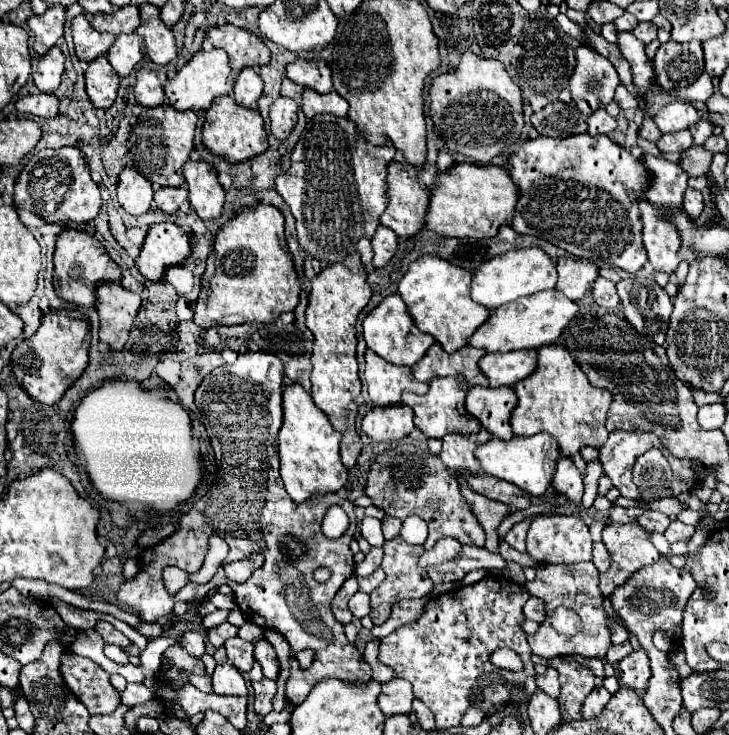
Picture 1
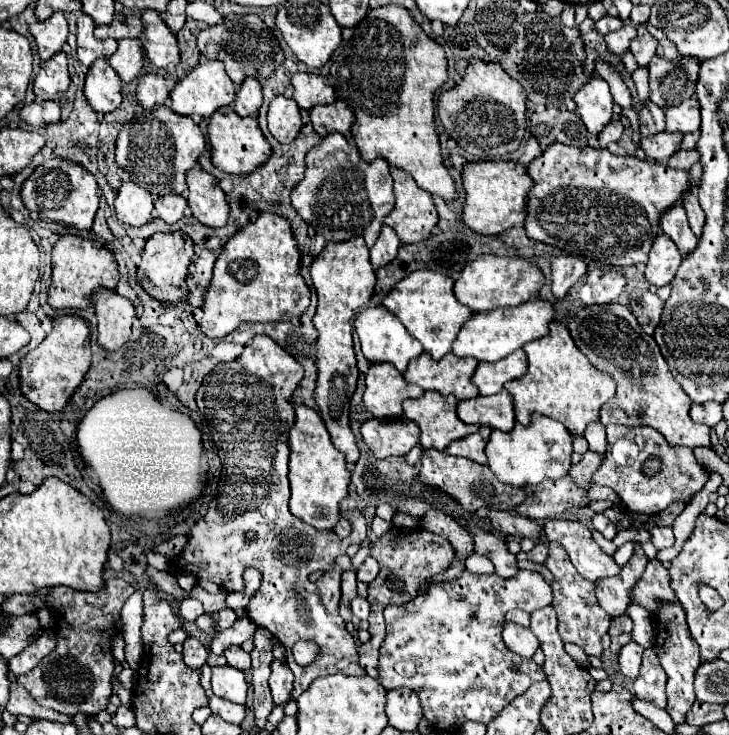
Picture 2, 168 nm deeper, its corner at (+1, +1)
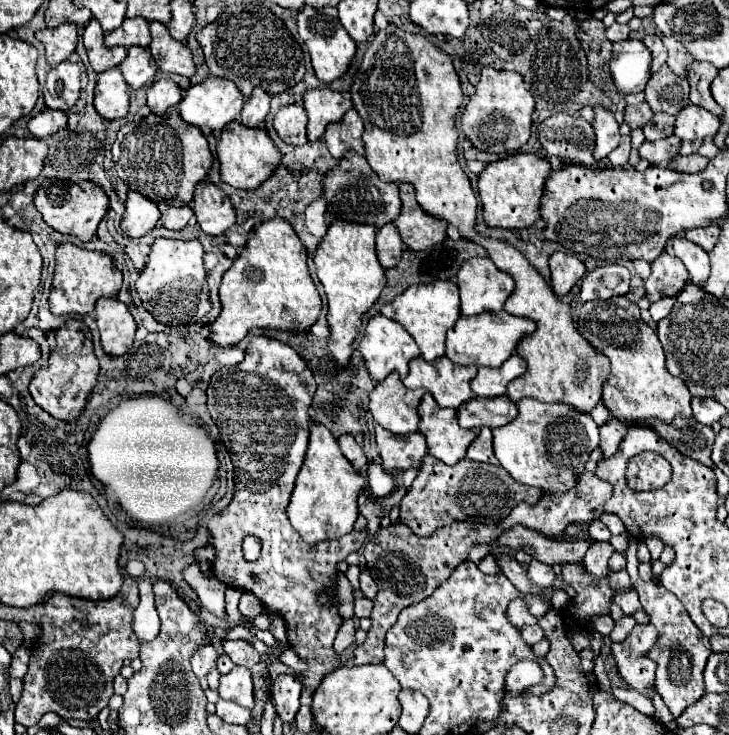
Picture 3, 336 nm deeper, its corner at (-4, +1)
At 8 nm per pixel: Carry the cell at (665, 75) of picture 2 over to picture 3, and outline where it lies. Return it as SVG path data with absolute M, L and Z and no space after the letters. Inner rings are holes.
M664 64L656 74L650 76L646 84L646 102L654 112L678 114L682 108L690 104L688 98L688 82L674 74L668 64Z

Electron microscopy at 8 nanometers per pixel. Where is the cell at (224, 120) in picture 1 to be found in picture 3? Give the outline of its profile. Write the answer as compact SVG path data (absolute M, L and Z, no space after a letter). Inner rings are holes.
M230 122L226 130L222 130L218 144L216 144L216 154L220 160L220 174L222 180L234 188L242 190L252 190L260 186L280 164L280 150L276 144L270 140L264 128L248 128L242 126L240 122Z

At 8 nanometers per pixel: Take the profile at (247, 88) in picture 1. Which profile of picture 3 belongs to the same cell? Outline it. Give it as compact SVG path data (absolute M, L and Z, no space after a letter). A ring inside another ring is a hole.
M258 86L254 88L254 92L250 94L250 98L244 102L244 108L242 108L242 116L240 116L240 122L244 126L250 126L250 128L258 128L264 124L264 118L270 110L270 96Z

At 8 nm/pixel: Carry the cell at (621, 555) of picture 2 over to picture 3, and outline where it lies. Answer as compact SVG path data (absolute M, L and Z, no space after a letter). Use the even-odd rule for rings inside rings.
M630 540L628 548L626 548L626 560L628 560L628 574L632 578L634 588L638 590L640 602L644 612L650 616L650 622L654 624L654 628L658 630L658 642L650 648L648 656L656 662L656 686L658 686L658 694L664 698L668 710L672 712L674 718L678 718L688 706L692 706L698 698L704 696L704 680L702 680L702 670L706 666L708 656L712 654L710 650L710 640L706 636L702 636L702 632L694 626L694 622L690 620L690 616L686 614L686 608L678 602L676 594L672 594L670 590L662 588L662 584L658 582L642 582L638 578L638 558L636 558L636 550L638 550L638 540Z

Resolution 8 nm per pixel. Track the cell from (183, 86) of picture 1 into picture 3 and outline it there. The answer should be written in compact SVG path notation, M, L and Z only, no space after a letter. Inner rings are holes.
M208 76L204 82L194 84L184 92L184 98L178 104L178 110L180 110L182 120L192 124L192 126L198 126L204 130L222 130L228 122L238 118L242 104L244 104L244 96L234 86L234 82L230 82L228 78Z

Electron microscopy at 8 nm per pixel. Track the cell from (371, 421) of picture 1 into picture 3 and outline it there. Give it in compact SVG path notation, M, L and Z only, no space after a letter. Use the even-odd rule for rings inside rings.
M376 426L376 444L382 456L382 468L386 472L392 470L406 470L410 466L420 466L422 458L426 456L426 438L420 432L406 434L406 438L398 438L382 426Z

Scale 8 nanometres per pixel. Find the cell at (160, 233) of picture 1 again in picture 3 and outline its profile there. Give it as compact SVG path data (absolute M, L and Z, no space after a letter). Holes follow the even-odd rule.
M156 238L152 244L152 252L148 256L148 264L136 280L138 296L142 298L142 306L158 318L158 322L180 326L198 322L208 310L208 284L204 270L204 248L198 240L172 240L172 238Z

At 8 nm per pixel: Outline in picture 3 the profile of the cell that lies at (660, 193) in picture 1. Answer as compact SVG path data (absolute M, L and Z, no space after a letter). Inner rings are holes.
M674 236L672 238L672 248L674 254L684 262L684 266L690 272L690 280L694 284L706 282L710 276L710 264L708 264L708 252L702 250L700 246L694 246L694 242L686 240L686 236Z

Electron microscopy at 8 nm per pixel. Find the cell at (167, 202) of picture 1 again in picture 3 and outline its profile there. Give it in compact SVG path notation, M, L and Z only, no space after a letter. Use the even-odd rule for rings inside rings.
M166 206L166 208L162 208L162 224L164 224L164 228L168 228L168 230L182 230L186 224L188 224L188 220L192 218L192 208L190 206Z

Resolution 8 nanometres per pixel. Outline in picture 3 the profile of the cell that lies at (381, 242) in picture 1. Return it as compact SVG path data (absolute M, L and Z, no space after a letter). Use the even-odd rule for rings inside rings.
M386 224L376 234L376 254L382 268L394 268L402 258L402 238L394 224Z

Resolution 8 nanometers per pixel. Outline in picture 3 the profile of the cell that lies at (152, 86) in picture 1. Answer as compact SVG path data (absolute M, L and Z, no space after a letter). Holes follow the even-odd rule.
M158 78L148 86L148 108L154 114L166 114L168 108L176 106L182 100L180 88L170 78Z

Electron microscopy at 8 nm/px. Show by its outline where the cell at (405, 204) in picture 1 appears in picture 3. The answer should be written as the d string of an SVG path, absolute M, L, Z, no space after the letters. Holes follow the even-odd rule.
M410 182L400 184L400 198L402 198L402 212L394 220L394 226L400 230L404 244L412 250L426 250L430 246L440 244L446 238L446 222L438 218L430 218L418 206L414 196L414 186Z

